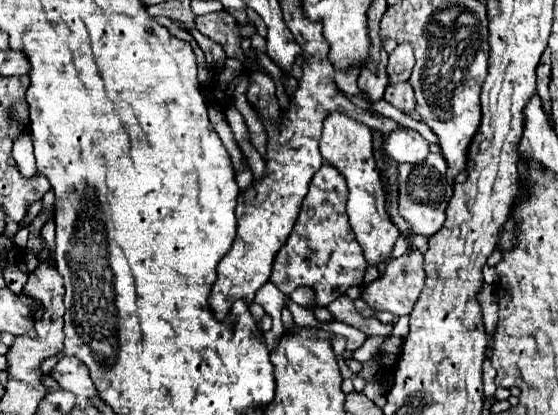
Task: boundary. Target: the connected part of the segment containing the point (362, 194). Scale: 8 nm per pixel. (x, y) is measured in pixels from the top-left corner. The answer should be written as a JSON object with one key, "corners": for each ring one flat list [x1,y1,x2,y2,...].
{"corners":[[340,112,328,114,328,118,324,120,322,138,320,138,320,154,330,166,334,166,346,178,346,184,350,190,348,206,346,206,346,212,350,216,350,226,356,234,356,240,360,242,360,246,364,250,366,262,380,264,384,258,390,256,400,232,390,222,390,216,384,210,386,196,384,196,380,172,374,162,370,128,358,120,352,120,348,116,340,114]]}

